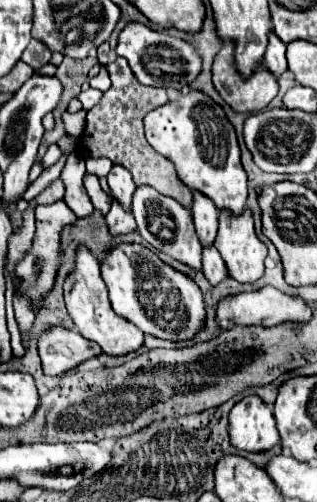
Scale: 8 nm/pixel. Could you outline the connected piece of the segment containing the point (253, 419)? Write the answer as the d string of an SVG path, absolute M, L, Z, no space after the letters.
M257 394L243 398L229 412L229 436L231 444L241 450L273 448L279 442L273 410Z

